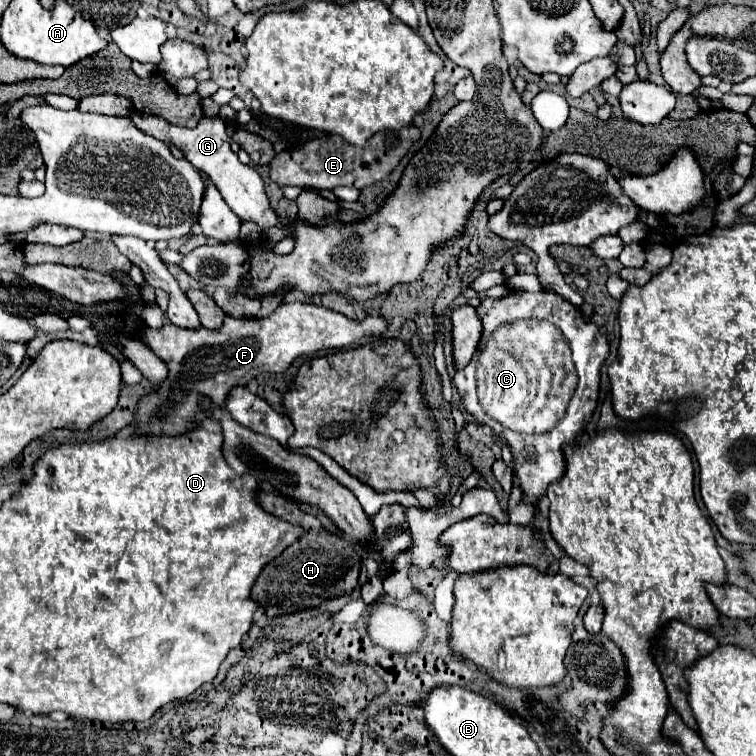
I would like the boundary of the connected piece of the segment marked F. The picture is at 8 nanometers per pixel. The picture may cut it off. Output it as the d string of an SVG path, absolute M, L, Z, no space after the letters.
M285 302L267 318L257 320L225 316L219 330L209 330L203 326L189 330L171 322L159 330L145 328L139 340L167 362L169 378L161 388L157 388L157 392L141 400L137 420L133 422L133 432L159 436L193 430L191 418L199 414L199 396L205 394L213 404L221 406L233 386L245 386L259 372L283 372L301 354L311 354L325 348L341 350L357 344L363 338L379 336L387 328L389 322L381 312L367 314L363 320L351 320L337 310L311 302Z

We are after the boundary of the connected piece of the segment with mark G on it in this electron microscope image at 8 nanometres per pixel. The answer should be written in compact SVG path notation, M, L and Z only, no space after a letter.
M133 112L131 114L131 122L145 134L157 138L159 142L163 142L165 146L175 146L177 150L183 152L183 156L201 172L205 172L215 186L219 188L221 196L223 190L225 192L225 202L233 210L242 221L261 222L261 228L271 228L279 222L277 214L273 212L267 196L265 196L265 188L263 188L263 180L261 176L239 162L237 154L231 152L229 148L229 134L227 134L227 126L221 118L203 118L195 128L179 128L167 120L163 120L161 116L155 114L145 114L145 112Z

